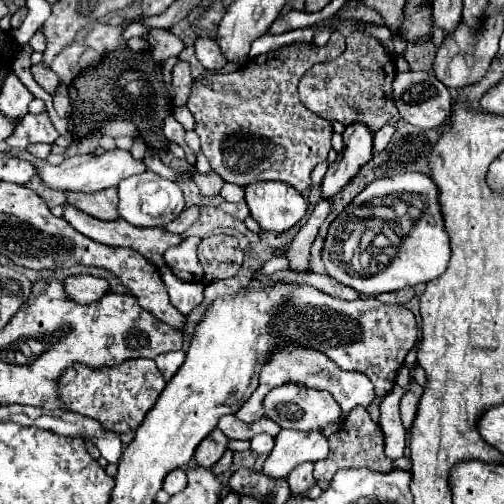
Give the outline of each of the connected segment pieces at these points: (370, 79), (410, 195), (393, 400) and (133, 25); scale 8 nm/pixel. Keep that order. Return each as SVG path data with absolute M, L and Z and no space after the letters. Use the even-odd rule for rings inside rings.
M361 2L355 8L343 6L339 10L339 16L343 16L343 24L339 26L339 32L347 38L347 48L337 60L331 60L325 64L315 64L301 78L301 82L299 82L301 104L305 108L309 108L311 112L319 114L321 118L339 120L345 126L353 124L353 122L363 122L377 132L379 128L383 128L389 122L397 124L399 112L397 112L395 104L391 104L391 100L393 100L391 82L395 78L393 60L385 52L381 42L369 40L369 38L351 38L357 32L353 32L353 26L349 26L349 24L355 24L357 20L383 24L381 16L375 10L363 6Z
M407 172L393 178L379 178L373 180L353 202L331 222L327 230L327 238L323 244L323 266L327 274L357 290L363 296L377 296L381 292L395 292L407 286L417 286L421 282L435 280L443 274L449 264L451 254L451 240L447 236L447 228L443 224L443 212L439 208L439 188L431 182L429 174L421 172ZM349 218L383 218L385 222L393 222L399 228L399 238L387 242L371 244L369 252L363 252L359 264L347 264L339 260L339 236L347 228Z
M397 386L383 398L379 410L381 410L381 418L379 418L379 426L383 428L385 434L385 452L391 460L397 460L403 456L405 452L405 434L407 430L401 424L399 418L399 404L401 398L405 396L405 388Z
M131 22L127 25L125 32L123 32L123 41L127 42L132 37L141 37L146 33L149 34L152 28L149 28L140 22Z

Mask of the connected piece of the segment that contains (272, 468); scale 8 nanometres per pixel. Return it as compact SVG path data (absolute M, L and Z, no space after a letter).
M281 430L275 438L275 448L263 464L263 474L271 476L273 480L281 480L299 464L323 460L327 454L329 444L321 432Z

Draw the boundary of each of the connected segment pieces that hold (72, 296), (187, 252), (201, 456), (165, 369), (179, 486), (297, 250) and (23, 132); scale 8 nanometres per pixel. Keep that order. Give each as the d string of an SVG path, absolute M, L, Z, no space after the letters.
M87 274L65 278L65 296L67 300L77 304L97 302L107 292L107 288L109 284L103 278L95 278Z
M189 236L179 246L167 250L167 266L179 280L203 282L203 266L197 258L199 242L199 236Z
M213 430L199 446L195 452L195 462L203 468L211 468L227 450L229 438L221 430Z
M171 351L157 356L157 368L161 370L161 374L165 376L165 380L171 380L177 370L181 368L185 360L185 353L183 351Z
M179 468L179 470L173 470L171 474L167 474L167 478L165 478L165 482L163 482L163 490L167 492L167 494L179 494L183 488L187 486L187 476L185 476L185 472Z
M305 222L301 226L301 230L297 232L293 244L291 244L291 250L289 250L289 262L291 262L291 268L297 270L297 272L303 272L307 270L307 260L309 260L309 248L311 248L311 242L315 240L317 236L317 230L323 222Z
M47 112L41 114L27 114L19 120L19 124L15 126L13 134L5 140L7 146L11 148L27 148L29 144L35 142L47 142L53 144L57 138L57 130L51 124L51 118Z

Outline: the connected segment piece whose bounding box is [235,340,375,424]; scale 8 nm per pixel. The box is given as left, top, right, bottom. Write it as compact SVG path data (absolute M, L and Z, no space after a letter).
M285 340L283 344L279 344L277 348L271 350L271 356L261 366L257 390L243 404L243 408L239 408L239 412L235 414L235 418L243 420L247 424L261 420L263 418L263 396L267 396L267 392L271 388L277 388L277 386L283 386L283 384L289 384L289 382L293 382L293 384L305 384L307 388L315 388L315 390L327 390L327 392L331 392L333 398L343 408L343 412L351 412L359 404L367 406L375 398L373 384L371 384L371 380L367 380L365 374L341 370L329 356L323 356L323 352L313 352L313 348L299 346L293 340Z

